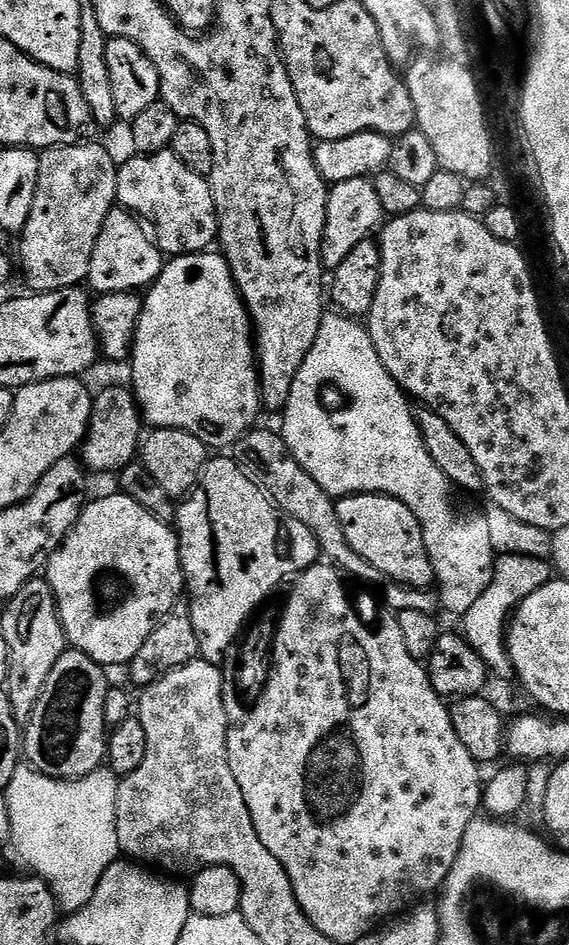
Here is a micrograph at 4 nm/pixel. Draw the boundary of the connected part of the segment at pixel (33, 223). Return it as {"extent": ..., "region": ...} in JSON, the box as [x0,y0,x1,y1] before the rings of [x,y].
{"extent":[18,142,118,293],"region":[[[81,142],[78,144],[61,144],[58,148],[46,148],[43,149],[39,153],[40,157],[40,173],[38,174],[38,190],[34,194],[34,206],[30,210],[30,218],[26,222],[26,226],[24,227],[24,231],[22,235],[19,237],[20,240],[20,260],[18,256],[18,264],[20,267],[20,264],[22,267],[24,267],[24,280],[26,283],[29,284],[31,291],[33,293],[37,292],[57,292],[58,290],[66,290],[67,288],[74,288],[80,285],[83,285],[85,281],[87,281],[88,278],[88,271],[90,270],[90,258],[94,254],[94,242],[98,242],[98,234],[102,234],[102,222],[106,222],[106,214],[110,214],[110,210],[114,205],[116,204],[116,174],[118,171],[118,164],[117,161],[112,161],[112,156],[110,153],[107,152],[106,149],[103,148],[102,145],[96,144],[97,142]]]}

